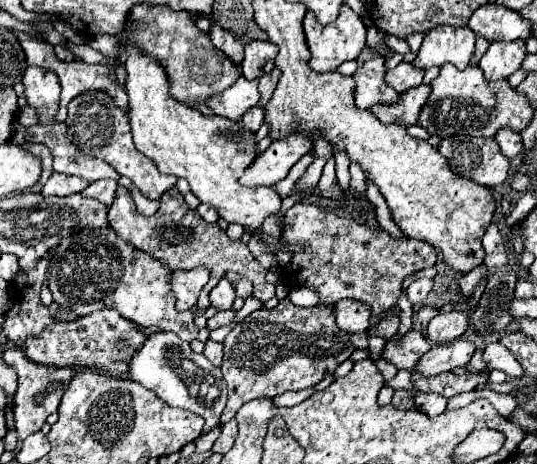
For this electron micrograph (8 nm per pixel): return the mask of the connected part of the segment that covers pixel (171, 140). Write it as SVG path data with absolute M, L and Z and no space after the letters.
M126 43L124 53L124 89L128 93L128 121L136 149L148 155L158 171L186 179L200 203L214 207L228 223L238 223L250 233L260 233L262 219L280 209L280 197L272 187L244 187L238 183L242 171L256 157L254 133L244 131L240 121L204 117L200 111L174 99L162 63L140 51L140 47L134 47L134 43Z

